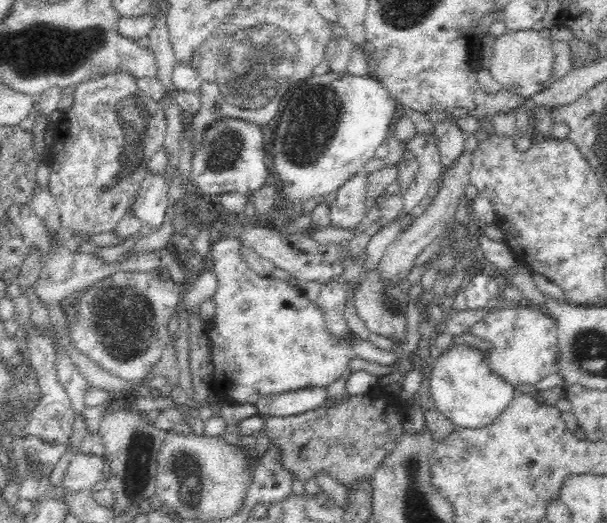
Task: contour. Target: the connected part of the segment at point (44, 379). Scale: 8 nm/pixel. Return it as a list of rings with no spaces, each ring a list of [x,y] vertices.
[[[29,323],[27,326],[30,328],[28,331],[30,341],[27,343],[28,360],[36,375],[36,388],[40,392],[40,399],[38,399],[38,403],[34,403],[34,407],[28,415],[29,423],[23,429],[22,434],[38,437],[41,441],[51,445],[66,445],[73,434],[75,409],[72,407],[67,391],[57,378],[55,347],[49,337],[43,337],[35,327],[30,327]]]

